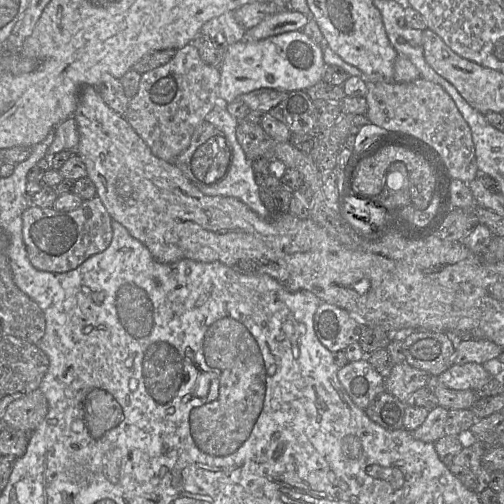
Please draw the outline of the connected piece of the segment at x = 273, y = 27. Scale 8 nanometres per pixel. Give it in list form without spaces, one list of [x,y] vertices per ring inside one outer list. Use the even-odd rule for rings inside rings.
[[[287,9],[246,30],[243,40],[255,42],[286,32],[301,31],[308,22],[309,19],[304,14]]]

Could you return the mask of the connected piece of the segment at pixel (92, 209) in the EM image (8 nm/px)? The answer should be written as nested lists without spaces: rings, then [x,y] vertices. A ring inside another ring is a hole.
[[[96,195],[73,210],[28,207],[22,214],[23,241],[31,264],[38,270],[65,273],[81,265],[89,257],[101,253],[113,236],[112,218]]]

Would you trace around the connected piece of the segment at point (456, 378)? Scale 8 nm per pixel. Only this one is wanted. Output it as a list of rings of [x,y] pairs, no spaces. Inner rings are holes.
[[[474,362],[453,364],[437,376],[442,385],[453,390],[478,390],[492,377],[481,364]]]

